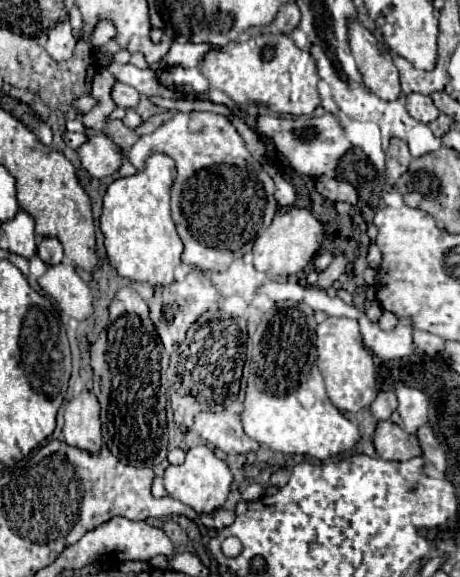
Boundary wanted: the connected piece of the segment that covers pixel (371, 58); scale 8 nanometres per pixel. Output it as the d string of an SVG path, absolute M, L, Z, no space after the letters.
M352 20L348 28L350 50L358 64L364 84L382 100L396 100L400 96L398 68L384 44L370 34L360 20Z

